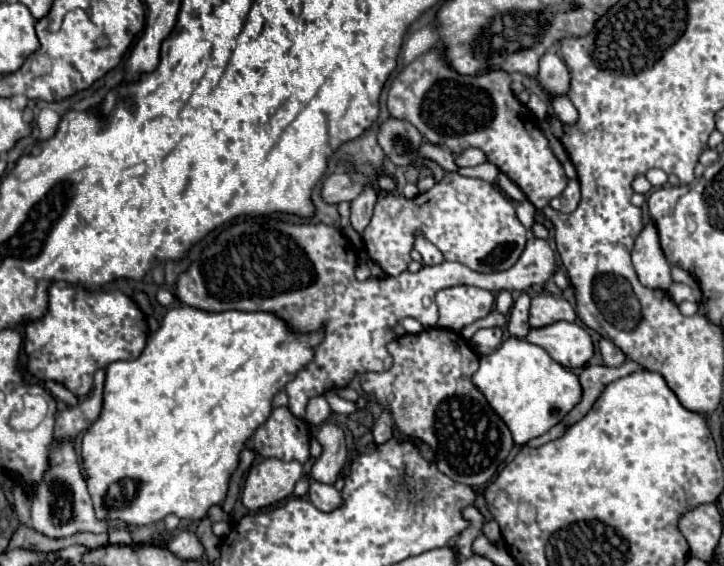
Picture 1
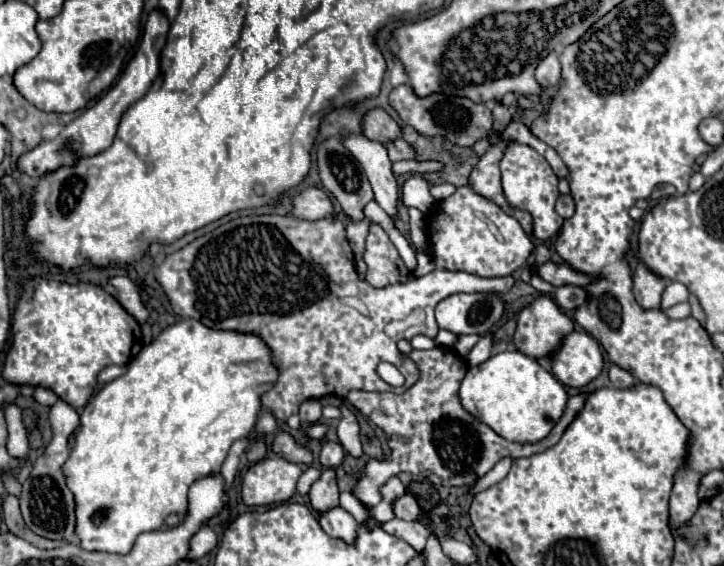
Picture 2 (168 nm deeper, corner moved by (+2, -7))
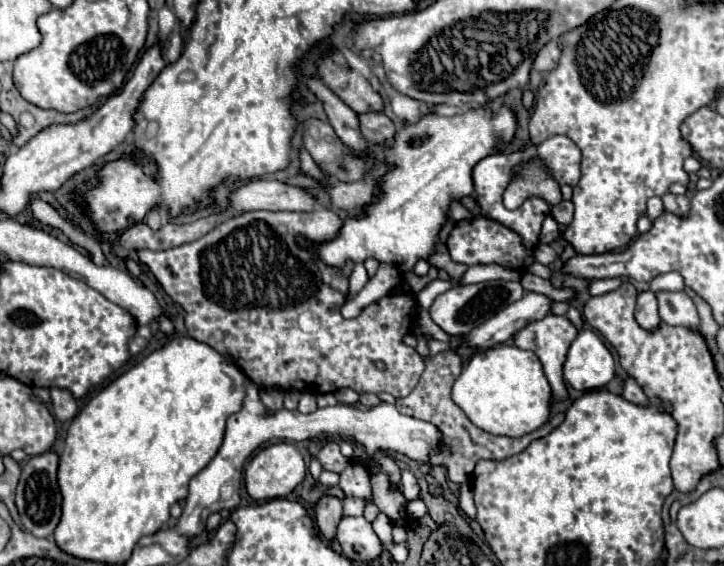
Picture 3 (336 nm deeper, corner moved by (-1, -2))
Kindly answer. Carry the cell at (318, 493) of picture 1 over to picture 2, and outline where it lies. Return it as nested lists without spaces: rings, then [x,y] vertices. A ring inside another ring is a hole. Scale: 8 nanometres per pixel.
[[[334,507],[326,513],[320,515],[320,527],[334,539],[342,539],[344,543],[352,545],[356,543],[356,535],[358,535],[358,523],[356,519],[344,511],[342,507]]]

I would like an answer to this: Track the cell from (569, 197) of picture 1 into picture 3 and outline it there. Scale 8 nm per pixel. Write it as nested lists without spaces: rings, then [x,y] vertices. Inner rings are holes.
[[[563,200],[563,202],[559,202],[557,206],[553,206],[551,208],[551,214],[553,214],[553,218],[559,222],[559,224],[569,224],[571,222],[571,218],[573,218],[573,202],[571,200]]]

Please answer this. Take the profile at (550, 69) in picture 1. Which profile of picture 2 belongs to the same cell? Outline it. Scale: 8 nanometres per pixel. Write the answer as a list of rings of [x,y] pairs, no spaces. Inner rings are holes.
[[[554,51],[538,63],[536,81],[542,87],[556,87],[560,83],[560,61],[558,61],[558,55]]]

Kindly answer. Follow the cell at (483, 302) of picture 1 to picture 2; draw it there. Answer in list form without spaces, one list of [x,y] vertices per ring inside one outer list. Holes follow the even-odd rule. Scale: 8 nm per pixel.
[[[456,293],[436,305],[438,327],[454,335],[484,335],[502,313],[504,301],[498,293]]]

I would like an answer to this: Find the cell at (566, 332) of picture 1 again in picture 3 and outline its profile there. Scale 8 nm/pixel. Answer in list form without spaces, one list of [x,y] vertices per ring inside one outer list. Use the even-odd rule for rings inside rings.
[[[579,330],[567,352],[563,376],[575,390],[603,388],[615,376],[615,360],[593,330]]]

